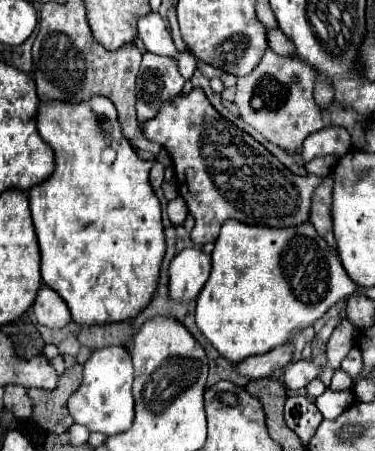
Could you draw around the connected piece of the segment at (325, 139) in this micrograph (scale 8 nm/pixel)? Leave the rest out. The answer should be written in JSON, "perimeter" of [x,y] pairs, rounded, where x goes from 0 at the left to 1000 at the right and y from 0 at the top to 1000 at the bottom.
{"perimeter":[[[875,279],[843,297],[827,297],[811,310],[811,328],[805,328],[805,350],[811,359],[827,359],[848,346],[891,346],[907,350],[923,337],[939,333],[939,310],[933,297],[907,284],[907,279]]]}

